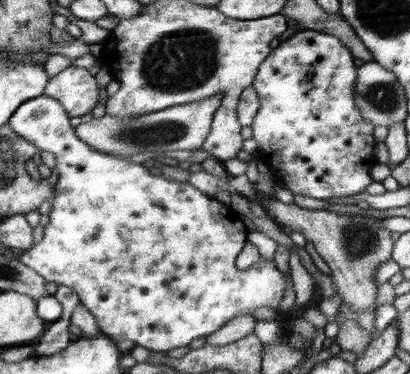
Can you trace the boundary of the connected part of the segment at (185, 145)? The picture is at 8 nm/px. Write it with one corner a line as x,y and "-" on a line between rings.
213,96
207,100
182,106
167,108
155,113
134,118
118,118
105,114
102,118
92,118
75,128
79,140
88,143
99,153
131,158
139,153
165,154
168,151
201,149
213,124
215,110
220,106
223,96

